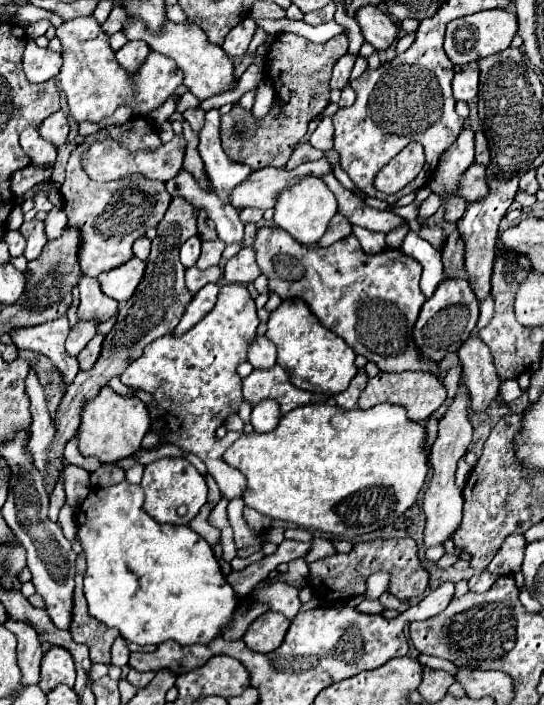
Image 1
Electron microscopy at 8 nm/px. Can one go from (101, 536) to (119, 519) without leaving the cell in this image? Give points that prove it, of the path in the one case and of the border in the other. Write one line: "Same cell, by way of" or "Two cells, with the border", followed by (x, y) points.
Same cell, by way of (109, 532)

